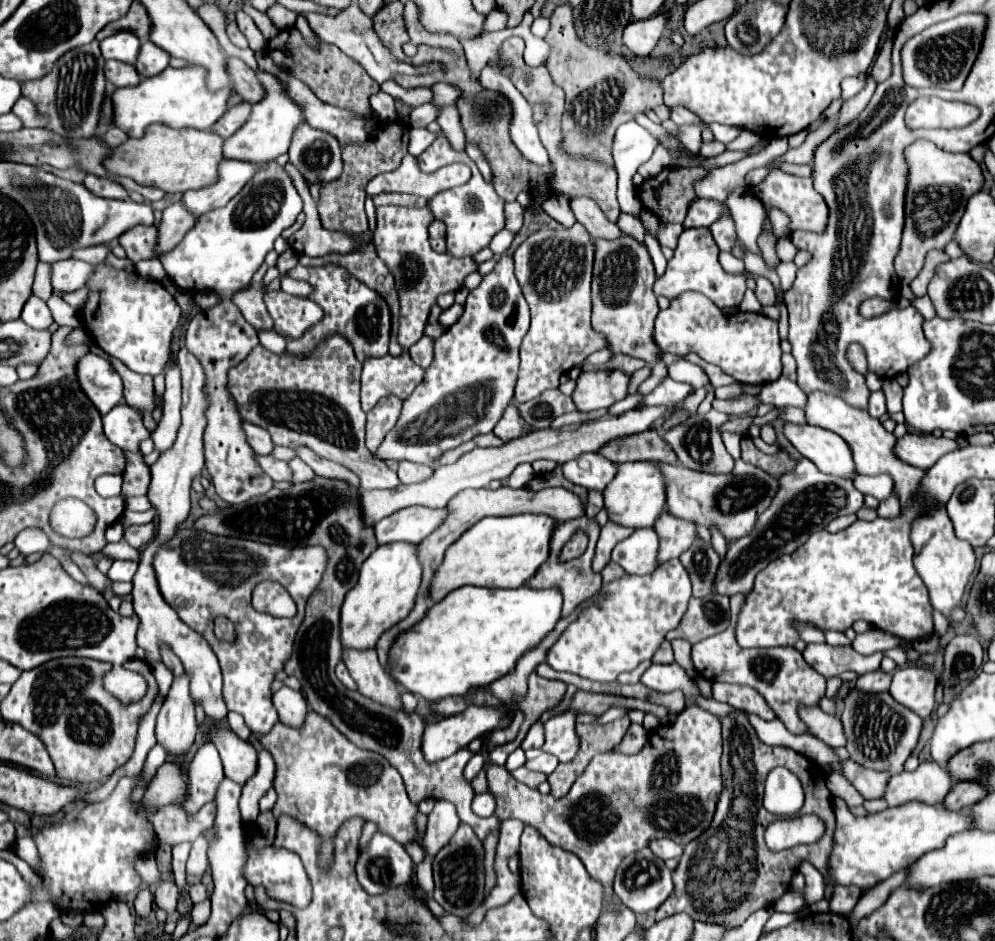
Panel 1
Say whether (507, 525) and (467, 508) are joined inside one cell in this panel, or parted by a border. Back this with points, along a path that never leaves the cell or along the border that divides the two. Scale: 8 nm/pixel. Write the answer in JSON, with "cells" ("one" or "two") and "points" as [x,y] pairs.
{"cells":"two","points":[[444,558],[446,550],[456,540],[459,540],[466,530],[469,530],[482,518],[534,513],[548,515],[550,518],[555,519]]}

